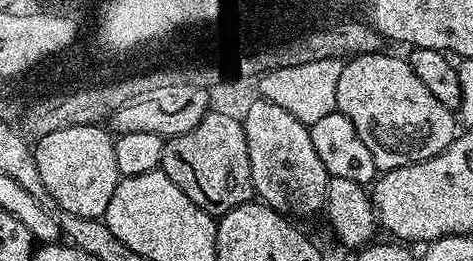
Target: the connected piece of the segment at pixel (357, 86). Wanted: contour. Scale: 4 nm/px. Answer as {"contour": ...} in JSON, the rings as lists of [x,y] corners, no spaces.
{"contour":[[[387,51],[352,56],[341,71],[337,82],[336,110],[357,127],[369,155],[373,155],[379,171],[396,169],[429,159],[457,136],[457,117],[447,109],[413,75],[410,60],[390,57]]]}

